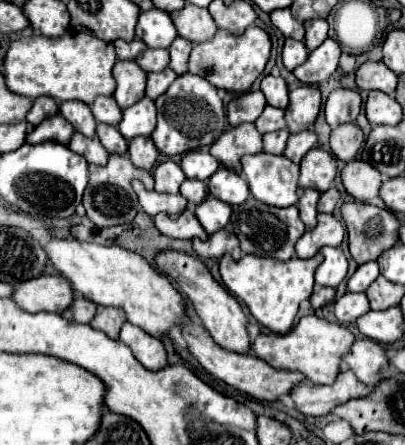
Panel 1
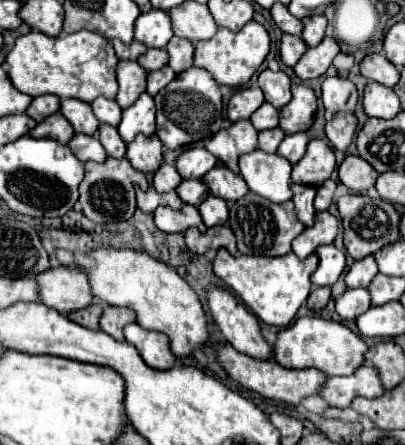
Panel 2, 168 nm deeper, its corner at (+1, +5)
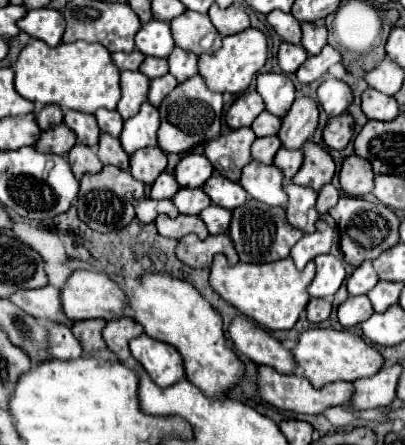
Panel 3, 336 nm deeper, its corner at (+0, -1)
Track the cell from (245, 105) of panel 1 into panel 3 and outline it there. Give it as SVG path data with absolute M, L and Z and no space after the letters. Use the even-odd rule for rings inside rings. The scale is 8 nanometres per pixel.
M247 92L241 94L233 106L229 108L225 120L231 128L243 128L243 126L251 126L251 122L265 110L263 98L257 92Z

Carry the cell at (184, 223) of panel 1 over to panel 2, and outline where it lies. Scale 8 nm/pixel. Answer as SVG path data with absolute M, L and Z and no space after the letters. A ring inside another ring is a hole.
M184 204L180 210L170 210L160 206L154 212L154 222L162 232L186 232L192 226L196 226L202 232L206 230L198 208L190 204Z

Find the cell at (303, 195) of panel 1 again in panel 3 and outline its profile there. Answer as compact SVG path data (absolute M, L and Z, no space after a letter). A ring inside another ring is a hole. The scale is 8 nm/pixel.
M287 182L283 186L283 190L289 196L287 202L287 222L295 228L299 228L303 234L311 234L315 232L315 222L319 218L317 210L315 210L315 200L317 200L317 192L311 188L303 188L297 186L293 182Z

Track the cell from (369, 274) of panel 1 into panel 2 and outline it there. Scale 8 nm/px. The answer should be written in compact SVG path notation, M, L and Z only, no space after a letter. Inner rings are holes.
M366 256L362 260L356 260L348 274L346 274L346 284L348 288L368 288L372 278L378 274L378 266L374 256Z

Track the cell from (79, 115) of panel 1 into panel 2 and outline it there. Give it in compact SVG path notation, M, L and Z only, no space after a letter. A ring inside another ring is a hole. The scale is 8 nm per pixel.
M76 98L62 100L60 112L66 116L66 120L72 124L72 128L76 132L82 132L82 134L90 134L92 136L98 130L98 126L100 126L100 122L94 116L90 104L86 104L82 100L76 100Z

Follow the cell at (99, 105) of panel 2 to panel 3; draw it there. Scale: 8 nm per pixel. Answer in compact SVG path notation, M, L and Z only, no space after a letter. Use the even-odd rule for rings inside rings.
M99 108L95 112L95 118L97 118L97 124L101 128L101 132L107 132L111 136L119 136L121 130L123 130L123 118L119 116L119 112L115 110L107 110L107 108Z

